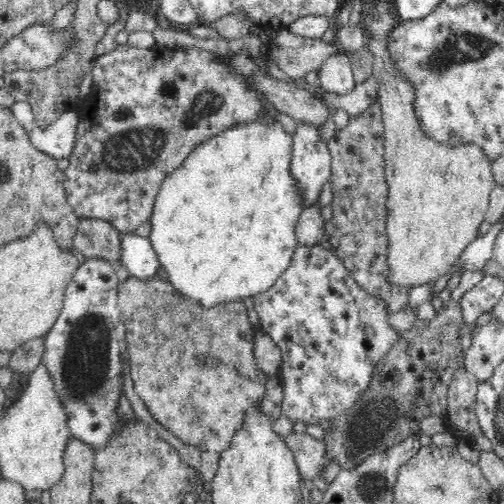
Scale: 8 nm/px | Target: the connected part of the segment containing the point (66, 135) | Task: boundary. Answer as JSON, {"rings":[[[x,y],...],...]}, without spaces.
{"rings":[[[15,101],[11,109],[22,129],[28,134],[32,147],[52,158],[69,158],[78,114],[72,110],[60,113],[48,126],[41,127],[37,124],[31,106],[30,114],[26,114],[26,104],[28,102]]]}

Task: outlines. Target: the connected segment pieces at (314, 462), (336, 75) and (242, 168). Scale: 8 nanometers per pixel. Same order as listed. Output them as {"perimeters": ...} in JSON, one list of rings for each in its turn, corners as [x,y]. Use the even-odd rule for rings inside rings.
{"perimeters":[[[[307,432],[302,435],[293,433],[285,440],[296,455],[296,463],[304,480],[313,480],[328,464],[328,449],[325,440],[316,440],[316,437]]],[[[349,53],[334,54],[319,68],[318,74],[321,86],[338,94],[346,94],[354,90],[357,84],[351,67]]],[[[262,110],[264,120],[252,118],[252,120],[242,120],[242,122],[234,122],[230,128],[218,132],[196,145],[192,152],[189,152],[182,161],[182,164],[175,168],[162,182],[159,194],[151,214],[151,233],[149,239],[157,252],[159,264],[161,264],[169,274],[171,283],[184,295],[195,299],[196,302],[204,306],[212,306],[218,302],[236,300],[238,298],[245,299],[253,297],[255,294],[270,288],[274,284],[274,280],[288,268],[293,254],[299,242],[295,233],[297,218],[300,216],[304,206],[306,197],[304,197],[303,186],[301,182],[294,176],[291,169],[291,160],[293,155],[293,136],[284,130],[284,126],[275,118],[267,117],[266,111]]]]}

